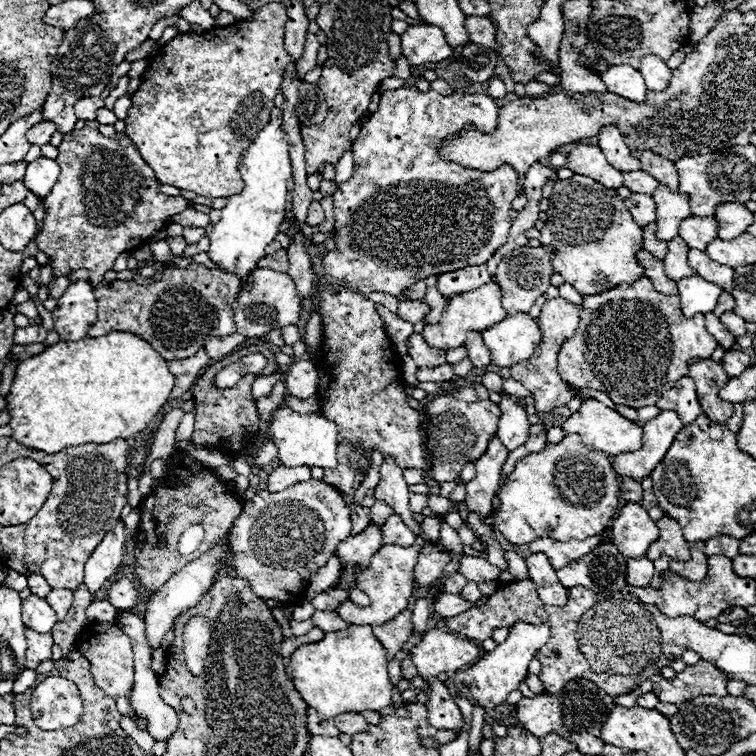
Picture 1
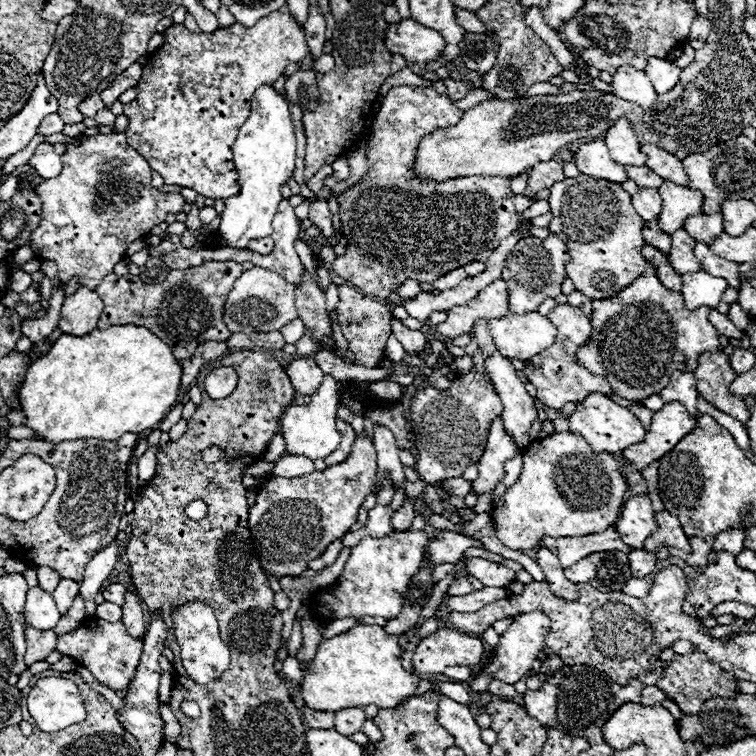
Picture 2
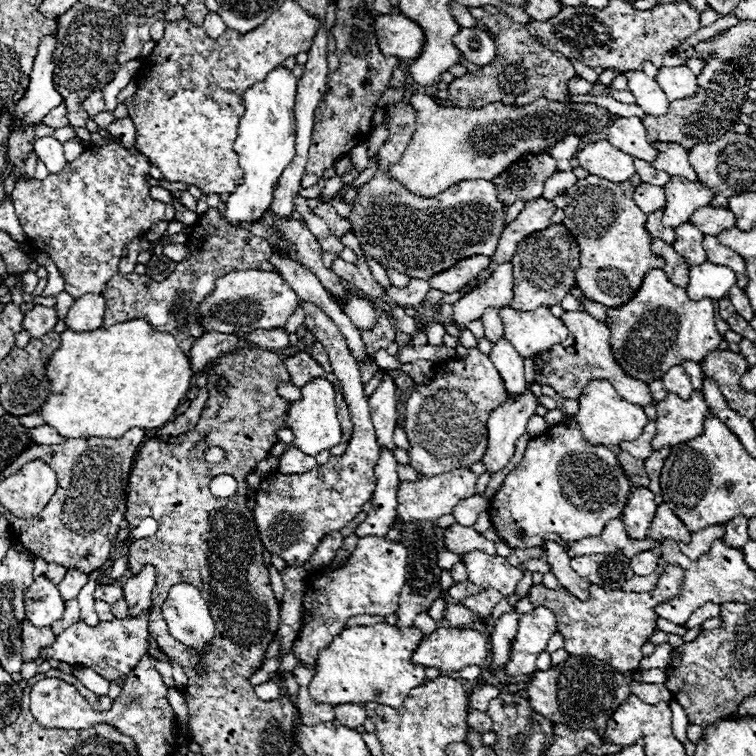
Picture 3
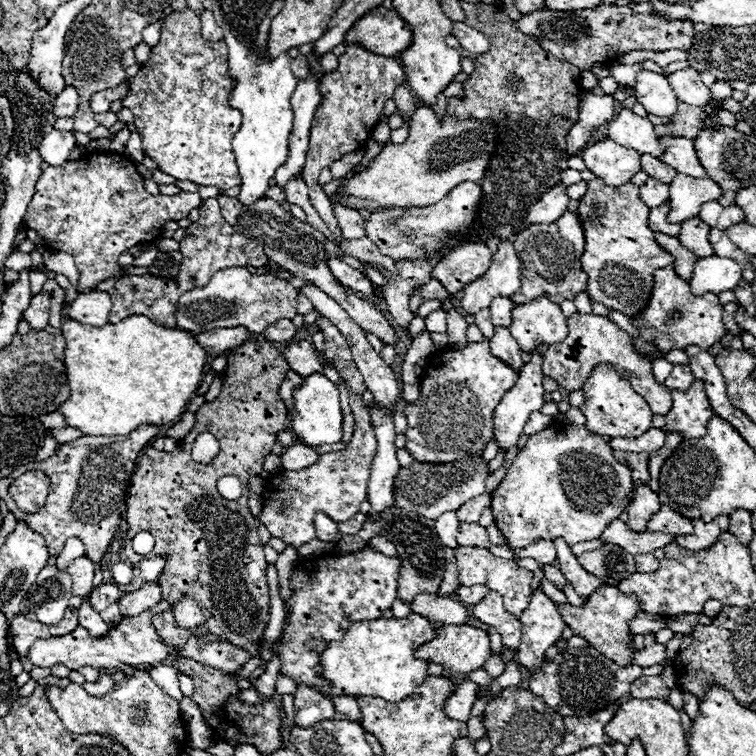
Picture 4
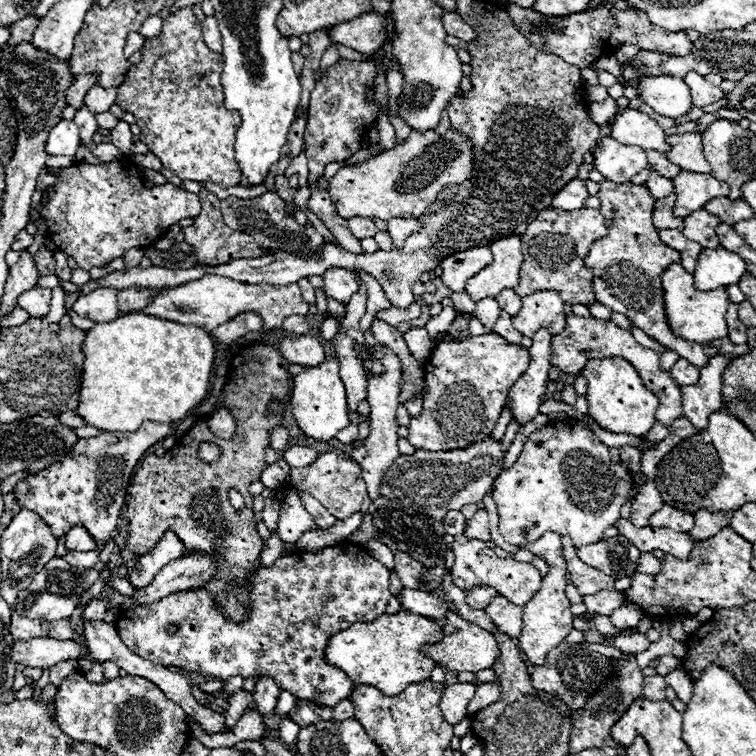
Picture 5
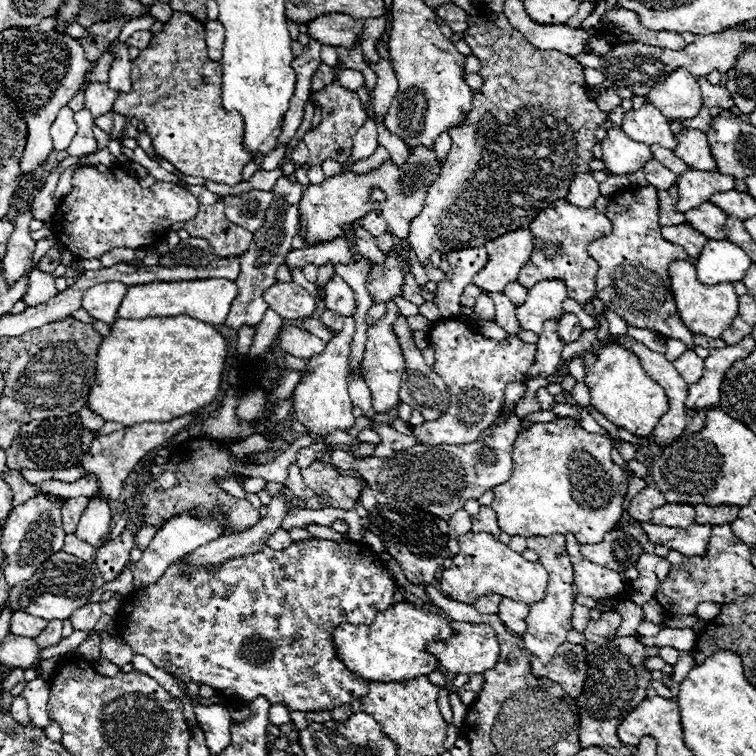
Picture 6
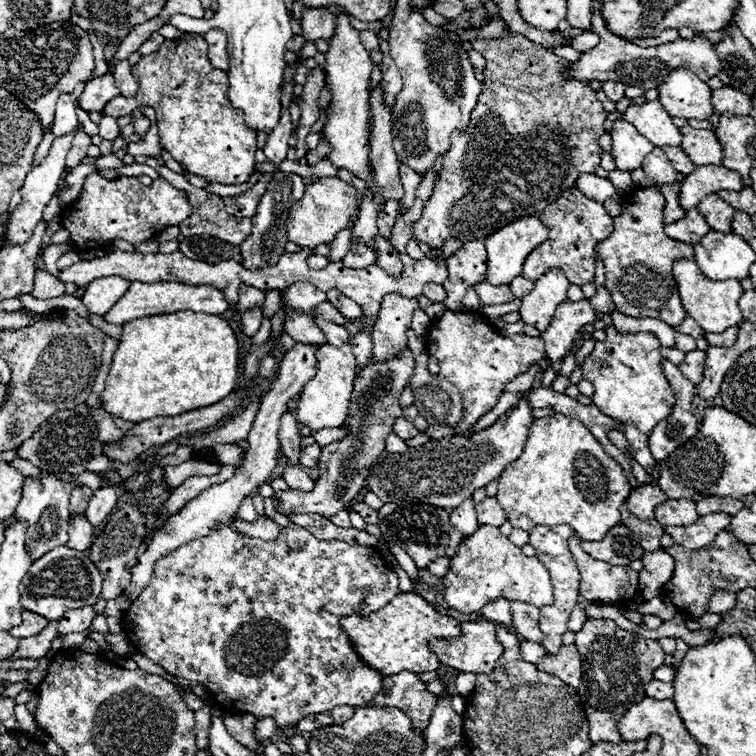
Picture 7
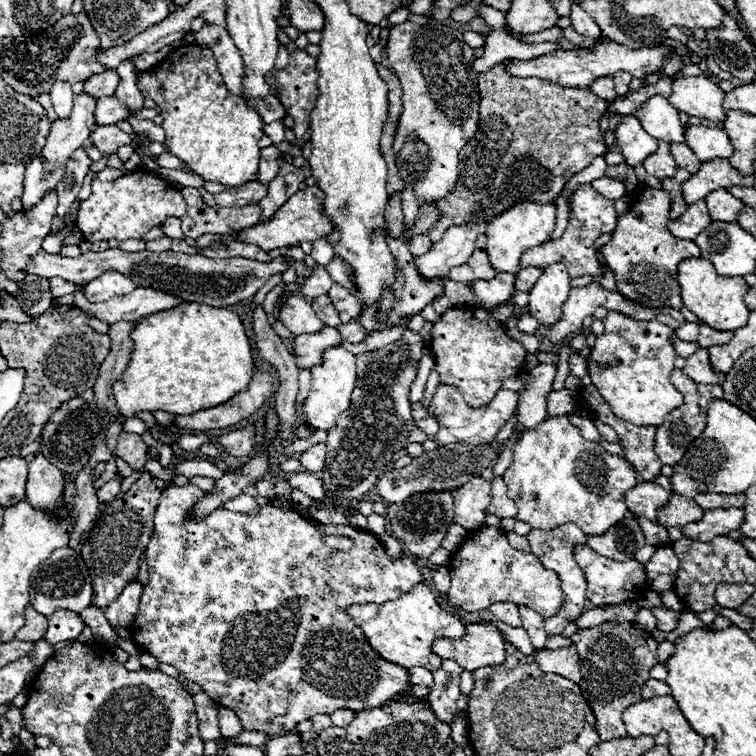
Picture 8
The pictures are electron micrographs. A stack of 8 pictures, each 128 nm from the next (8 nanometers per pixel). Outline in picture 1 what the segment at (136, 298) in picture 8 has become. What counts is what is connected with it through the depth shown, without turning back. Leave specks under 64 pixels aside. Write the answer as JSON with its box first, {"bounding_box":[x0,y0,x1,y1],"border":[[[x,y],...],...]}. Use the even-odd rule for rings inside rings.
{"bounding_box":[234,268,302,338],"border":[[[256,268],[250,274],[250,278],[242,282],[238,298],[236,298],[236,306],[234,306],[236,332],[242,332],[244,336],[250,336],[250,338],[264,336],[270,330],[296,324],[300,310],[302,310],[302,302],[288,274],[274,272],[270,268]]]}

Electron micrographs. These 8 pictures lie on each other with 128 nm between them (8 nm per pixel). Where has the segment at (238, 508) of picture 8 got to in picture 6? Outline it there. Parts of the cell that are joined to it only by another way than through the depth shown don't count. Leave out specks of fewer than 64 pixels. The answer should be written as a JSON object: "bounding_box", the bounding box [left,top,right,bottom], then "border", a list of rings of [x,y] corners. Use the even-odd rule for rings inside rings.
{"bounding_box":[268,528,292,548],"border":[[[278,528],[278,530],[274,532],[274,536],[268,538],[268,546],[270,546],[270,548],[288,548],[290,542],[292,542],[290,534],[288,534],[286,530],[282,530],[282,528]]]}

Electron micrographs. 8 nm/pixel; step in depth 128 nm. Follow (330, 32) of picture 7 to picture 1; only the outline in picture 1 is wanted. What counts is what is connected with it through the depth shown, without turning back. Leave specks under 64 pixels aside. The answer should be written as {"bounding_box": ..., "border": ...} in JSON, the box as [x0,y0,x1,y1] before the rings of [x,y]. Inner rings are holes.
{"bounding_box":[400,24,454,66],"border":[[[428,24],[408,26],[408,30],[400,34],[400,44],[402,44],[402,54],[412,66],[426,62],[440,62],[454,54],[454,50],[444,38],[444,32],[438,26],[428,26]]]}

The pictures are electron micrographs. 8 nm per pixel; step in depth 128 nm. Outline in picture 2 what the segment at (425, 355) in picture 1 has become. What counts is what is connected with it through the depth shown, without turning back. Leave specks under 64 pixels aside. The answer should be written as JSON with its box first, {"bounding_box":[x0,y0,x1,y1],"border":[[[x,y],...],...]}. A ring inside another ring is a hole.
{"bounding_box":[392,318,428,354],"border":[[[394,318],[392,320],[392,334],[400,340],[400,344],[404,346],[404,350],[408,354],[422,354],[428,348],[428,338],[424,332],[420,330],[410,330],[402,324],[402,320]]]}

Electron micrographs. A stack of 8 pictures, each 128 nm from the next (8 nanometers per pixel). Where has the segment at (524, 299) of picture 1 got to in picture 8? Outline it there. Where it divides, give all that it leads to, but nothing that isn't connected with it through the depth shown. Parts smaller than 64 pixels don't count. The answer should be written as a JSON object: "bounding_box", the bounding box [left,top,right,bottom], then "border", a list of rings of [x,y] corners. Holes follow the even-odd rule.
{"bounding_box":[520,184,618,278],"border":[[[580,184],[572,192],[572,212],[570,212],[570,224],[568,224],[566,232],[558,240],[548,240],[546,244],[540,244],[538,248],[530,248],[530,250],[522,252],[520,268],[528,268],[528,266],[546,268],[552,262],[562,262],[562,264],[566,264],[570,278],[580,278],[584,274],[596,276],[600,272],[600,262],[594,256],[594,242],[598,236],[602,236],[606,232],[614,232],[616,220],[618,220],[618,214],[616,214],[614,202],[606,200],[602,194],[598,194],[592,188],[592,184]]]}

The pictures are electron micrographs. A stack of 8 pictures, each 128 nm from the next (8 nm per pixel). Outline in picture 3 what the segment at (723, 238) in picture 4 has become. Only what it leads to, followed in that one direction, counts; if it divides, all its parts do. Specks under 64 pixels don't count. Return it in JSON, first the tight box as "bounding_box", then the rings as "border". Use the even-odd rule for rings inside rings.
{"bounding_box":[704,236,748,288],"border":[[[704,236],[704,248],[706,248],[706,256],[708,260],[714,260],[714,264],[726,264],[730,268],[734,268],[734,272],[738,272],[738,280],[736,284],[740,288],[748,286],[748,274],[746,274],[746,260],[742,256],[738,256],[736,252],[732,252],[730,248],[726,248],[724,244],[720,244],[720,240],[716,236]]]}

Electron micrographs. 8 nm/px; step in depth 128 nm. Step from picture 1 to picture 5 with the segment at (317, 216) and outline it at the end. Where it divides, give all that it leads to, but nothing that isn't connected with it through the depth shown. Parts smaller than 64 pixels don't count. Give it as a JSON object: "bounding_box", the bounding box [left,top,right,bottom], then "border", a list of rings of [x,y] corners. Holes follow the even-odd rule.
{"bounding_box":[348,216,378,238],"border":[[[354,216],[348,220],[348,224],[350,224],[350,230],[354,232],[354,236],[358,236],[358,238],[372,238],[378,232],[374,218]]]}

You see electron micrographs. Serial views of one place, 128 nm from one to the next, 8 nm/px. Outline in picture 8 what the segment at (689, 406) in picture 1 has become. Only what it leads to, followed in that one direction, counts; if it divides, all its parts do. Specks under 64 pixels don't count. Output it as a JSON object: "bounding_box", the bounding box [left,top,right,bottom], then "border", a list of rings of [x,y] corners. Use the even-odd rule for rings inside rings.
{"bounding_box":[686,348,726,384],"border":[[[700,348],[692,356],[686,358],[686,376],[690,376],[696,384],[724,384],[726,374],[714,372],[714,366],[710,362],[708,350]]]}

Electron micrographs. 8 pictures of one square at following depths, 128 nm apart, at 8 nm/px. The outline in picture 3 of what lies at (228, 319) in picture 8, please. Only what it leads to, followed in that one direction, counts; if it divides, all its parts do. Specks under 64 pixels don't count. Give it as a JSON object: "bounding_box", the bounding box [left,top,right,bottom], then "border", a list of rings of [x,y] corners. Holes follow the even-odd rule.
{"bounding_box":[42,292,192,438],"border":[[[60,292],[58,296],[56,296],[56,312],[58,312],[58,318],[60,320],[64,320],[66,318],[66,314],[68,314],[68,308],[72,306],[75,298],[74,296],[70,296],[68,292]],[[136,318],[114,324],[110,328],[98,328],[92,332],[74,332],[66,326],[62,336],[62,348],[50,358],[50,380],[54,392],[42,404],[44,422],[58,430],[66,438],[118,438],[130,428],[162,428],[174,418],[174,412],[186,396],[192,382],[190,356],[180,350],[176,338],[166,332],[154,330],[146,320]]]}

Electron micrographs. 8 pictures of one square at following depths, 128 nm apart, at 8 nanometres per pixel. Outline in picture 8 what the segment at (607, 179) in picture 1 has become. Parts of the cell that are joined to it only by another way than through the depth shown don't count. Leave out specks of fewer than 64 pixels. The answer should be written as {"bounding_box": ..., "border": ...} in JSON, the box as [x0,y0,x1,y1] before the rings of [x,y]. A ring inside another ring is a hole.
{"bounding_box":[616,116,658,166],"border":[[[622,116],[620,124],[616,126],[616,144],[626,158],[626,164],[636,166],[644,162],[646,156],[656,152],[658,140],[652,138],[640,124],[636,116]]]}

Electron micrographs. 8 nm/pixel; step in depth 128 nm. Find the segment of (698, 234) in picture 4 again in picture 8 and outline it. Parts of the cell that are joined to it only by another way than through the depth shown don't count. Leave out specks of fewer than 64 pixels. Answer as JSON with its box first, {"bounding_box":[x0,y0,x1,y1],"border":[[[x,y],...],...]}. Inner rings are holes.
{"bounding_box":[706,188,744,222],"border":[[[718,188],[718,192],[710,192],[710,196],[706,196],[706,206],[708,206],[712,220],[736,222],[738,214],[744,208],[744,202],[732,196],[728,188]]]}

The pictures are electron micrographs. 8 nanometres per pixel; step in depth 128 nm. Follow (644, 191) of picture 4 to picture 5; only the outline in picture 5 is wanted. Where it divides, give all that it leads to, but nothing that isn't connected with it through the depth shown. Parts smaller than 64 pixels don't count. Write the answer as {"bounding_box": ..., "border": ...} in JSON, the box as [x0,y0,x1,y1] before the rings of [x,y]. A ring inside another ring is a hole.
{"bounding_box":[646,170,674,200],"border":[[[650,170],[650,176],[646,180],[646,188],[652,192],[654,200],[658,200],[658,198],[666,198],[668,194],[672,194],[674,182],[670,178],[660,176],[656,170]]]}

